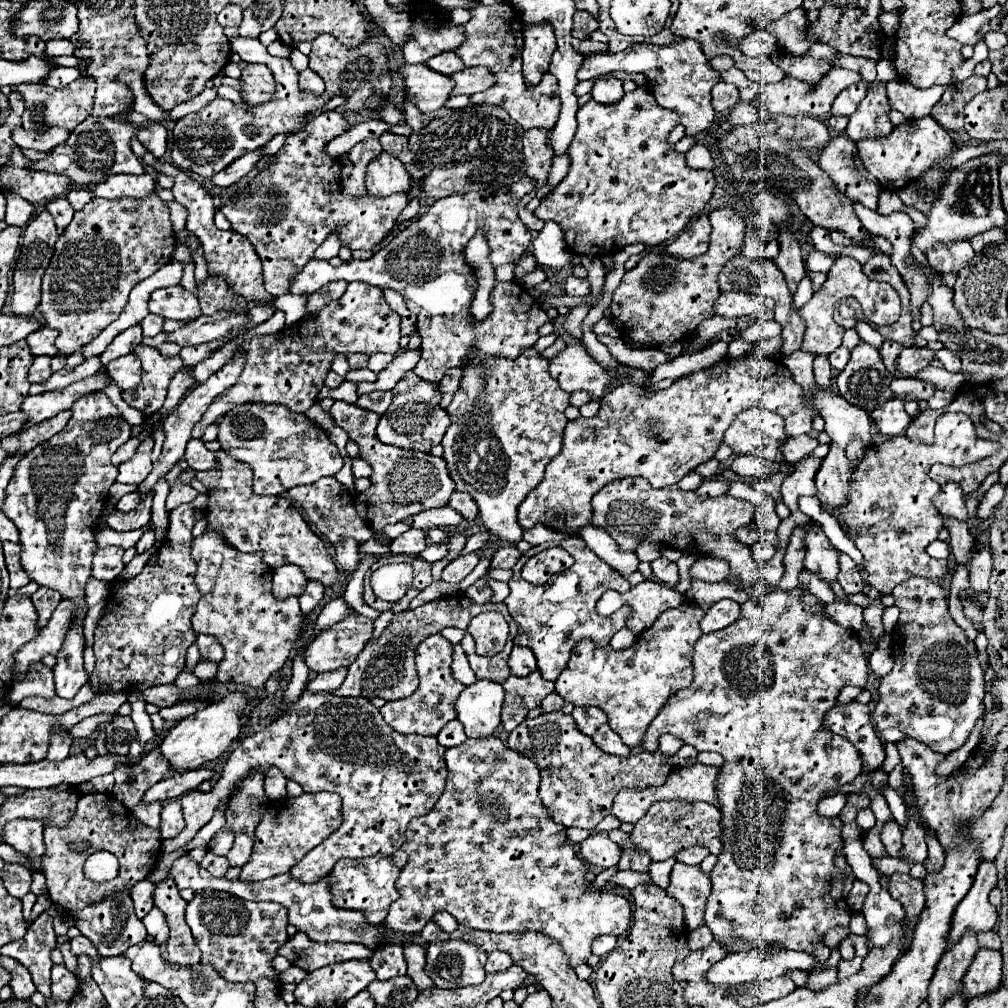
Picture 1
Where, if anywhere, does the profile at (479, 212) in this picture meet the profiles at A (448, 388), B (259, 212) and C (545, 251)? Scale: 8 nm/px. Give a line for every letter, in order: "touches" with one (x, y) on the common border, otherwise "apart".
A: touches (448, 370)
B: touches (297, 273)
C: touches (530, 244)

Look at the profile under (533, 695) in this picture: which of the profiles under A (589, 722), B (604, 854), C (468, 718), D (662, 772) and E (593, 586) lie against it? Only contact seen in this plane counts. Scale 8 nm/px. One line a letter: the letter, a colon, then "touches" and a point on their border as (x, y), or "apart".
A: apart
B: apart
C: touches (503, 704)
D: touches (518, 725)
E: touches (544, 677)

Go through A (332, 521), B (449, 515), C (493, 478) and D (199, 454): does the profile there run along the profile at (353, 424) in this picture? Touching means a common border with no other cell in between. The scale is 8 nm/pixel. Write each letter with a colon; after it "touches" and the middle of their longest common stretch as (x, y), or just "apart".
A: touches (361, 516)
B: touches (425, 509)
C: touches (448, 473)
D: apart

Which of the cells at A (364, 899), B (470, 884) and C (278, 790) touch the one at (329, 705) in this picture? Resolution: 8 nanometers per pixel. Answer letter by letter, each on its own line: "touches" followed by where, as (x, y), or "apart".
A: touches (357, 858)
B: touches (435, 802)
C: touches (279, 769)

